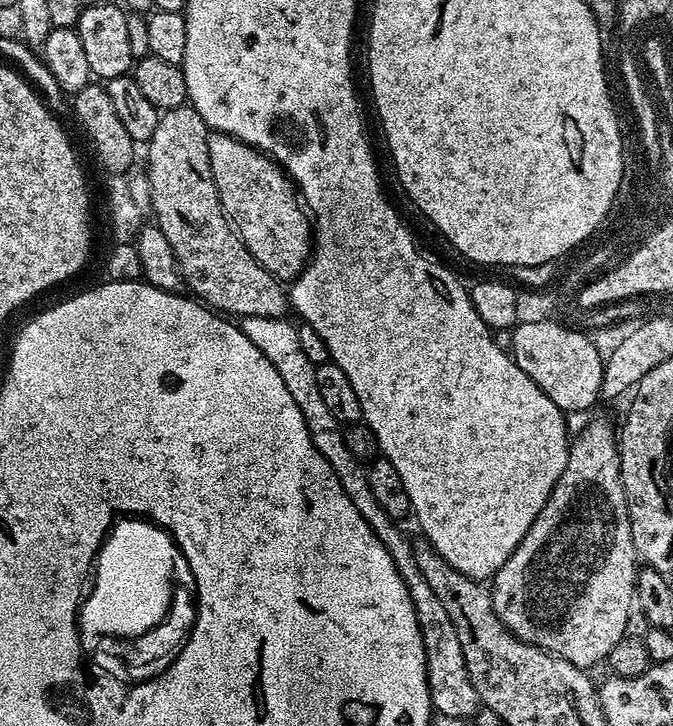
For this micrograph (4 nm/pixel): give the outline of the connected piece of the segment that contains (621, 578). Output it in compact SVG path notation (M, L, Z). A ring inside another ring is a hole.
M592 420L580 433L575 433L571 441L566 466L554 486L554 490L546 498L542 510L537 516L532 517L530 530L518 542L514 554L506 558L506 562L496 571L495 576L490 580L490 591L492 593L492 609L494 614L505 626L519 638L523 644L538 646L543 652L551 652L554 656L560 656L566 662L585 670L592 670L596 663L607 661L610 650L618 646L618 642L624 636L626 630L626 618L634 608L634 597L636 595L636 574L638 571L638 557L634 538L632 537L632 523L628 517L628 507L626 506L626 494L622 486L622 474L620 473L620 446L618 443L618 432L608 420Z

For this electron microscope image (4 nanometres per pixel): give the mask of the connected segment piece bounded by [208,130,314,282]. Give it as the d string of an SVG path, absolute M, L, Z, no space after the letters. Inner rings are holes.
M215 130L208 133L208 157L214 186L222 202L224 212L232 222L240 240L250 250L250 254L271 276L281 282L291 282L303 272L314 251L314 228L309 213L298 195L289 175L272 159L252 148L246 142L235 140L224 132Z

